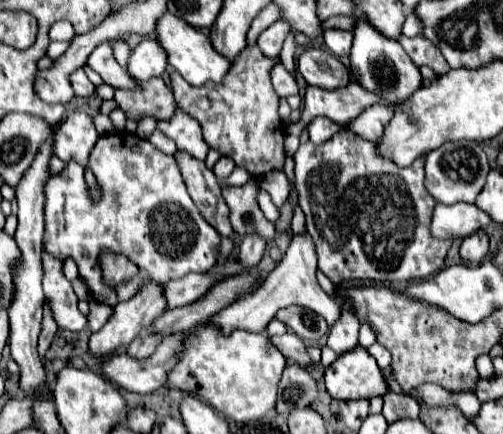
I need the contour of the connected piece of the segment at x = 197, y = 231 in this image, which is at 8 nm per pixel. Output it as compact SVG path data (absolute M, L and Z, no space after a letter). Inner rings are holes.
M111 133L103 135L89 159L89 167L93 175L97 177L101 197L97 201L91 199L89 187L85 183L83 167L69 161L65 171L59 175L53 175L45 187L45 249L53 253L59 259L65 259L67 255L77 261L79 275L89 287L91 295L95 301L105 303L115 307L121 301L131 299L145 283L157 283L165 285L173 279L185 277L187 273L209 273L217 261L219 261L219 245L221 245L221 235L213 225L205 221L197 205L187 193L187 187L183 183L183 177L179 169L175 167L175 159L171 155L161 153L155 149L147 139L137 137L135 133ZM101 249L109 249L113 253L123 253L127 255L137 267L139 273L125 285L117 289L107 289L101 283L101 273L95 265L97 255Z

